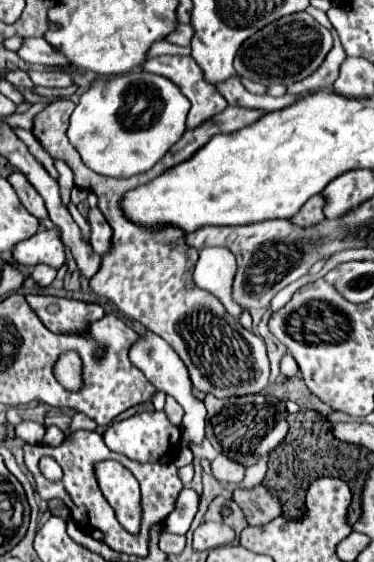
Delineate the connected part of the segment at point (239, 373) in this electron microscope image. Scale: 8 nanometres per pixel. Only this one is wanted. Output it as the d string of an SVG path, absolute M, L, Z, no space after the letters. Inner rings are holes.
M67 99L49 103L41 113L35 115L33 135L55 161L61 159L71 167L75 175L75 185L79 189L87 191L91 189L99 197L99 209L113 227L113 251L109 255L103 255L99 271L89 279L89 287L97 295L113 301L119 307L119 311L123 311L127 317L139 321L145 329L163 337L189 369L189 377L195 389L211 393L215 397L239 397L249 393L263 393L265 387L269 385L269 373L271 373L265 343L251 331L243 329L239 321L235 321L225 311L223 303L213 293L199 289L193 283L191 275L199 255L197 249L185 245L181 229L167 227L157 233L149 233L133 225L123 217L119 203L125 191L155 179L169 167L183 163L195 151L199 151L213 135L233 133L237 129L243 129L247 127L247 123L255 123L257 119L267 115L267 111L231 105L213 119L199 125L197 129L185 131L183 137L171 147L171 153L167 153L167 157L163 157L163 161L159 161L159 165L151 169L151 173L141 173L139 177L123 181L123 179L103 177L91 171L87 165L83 165L77 149L67 141L65 135L73 109L75 103Z

